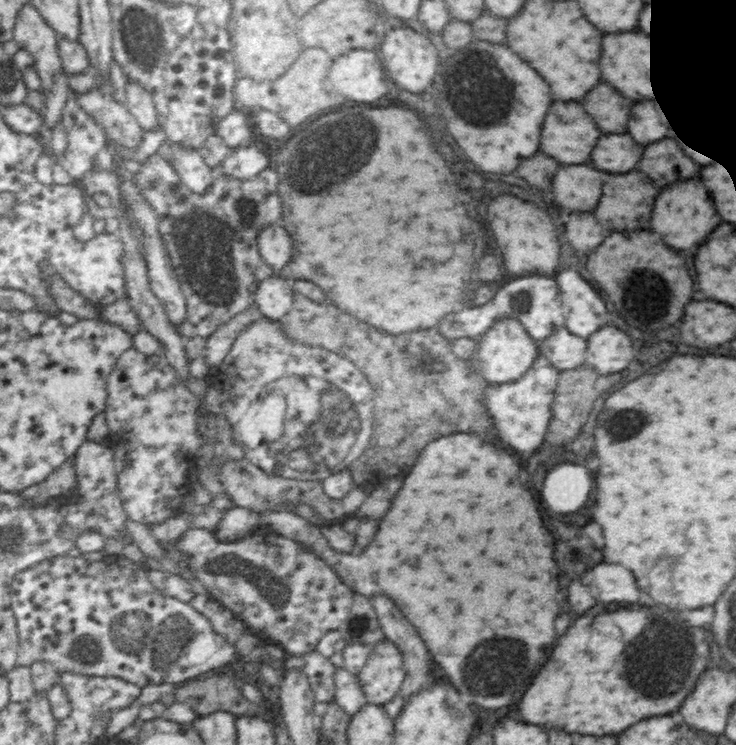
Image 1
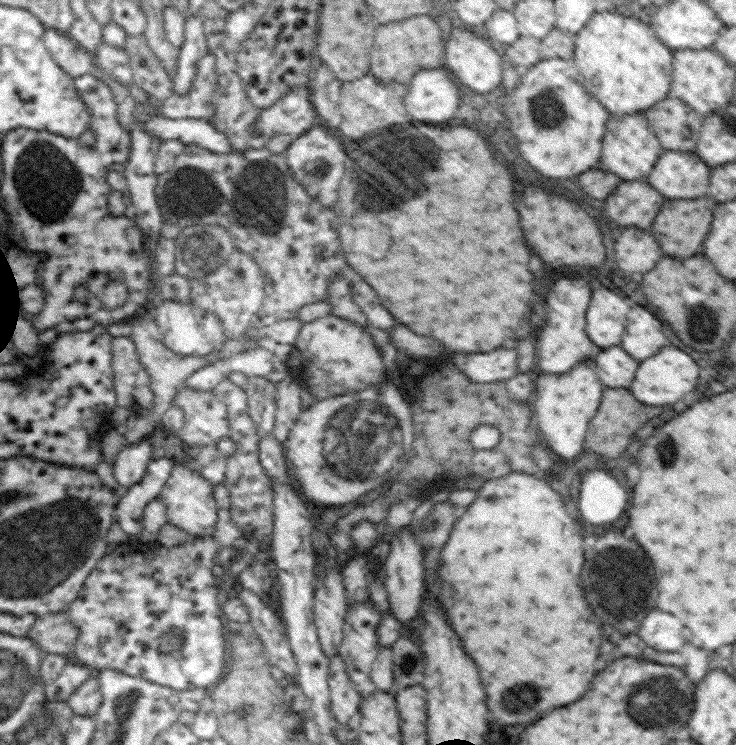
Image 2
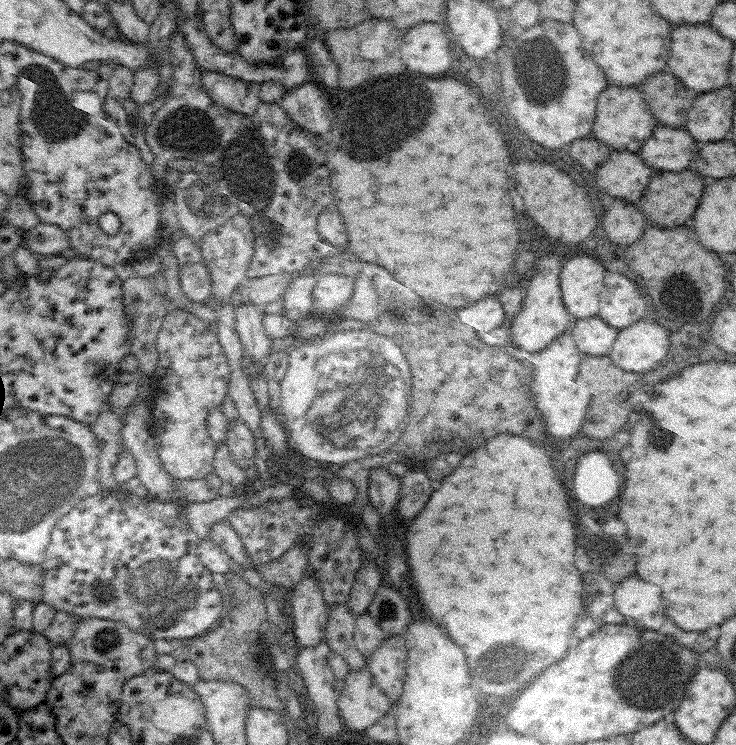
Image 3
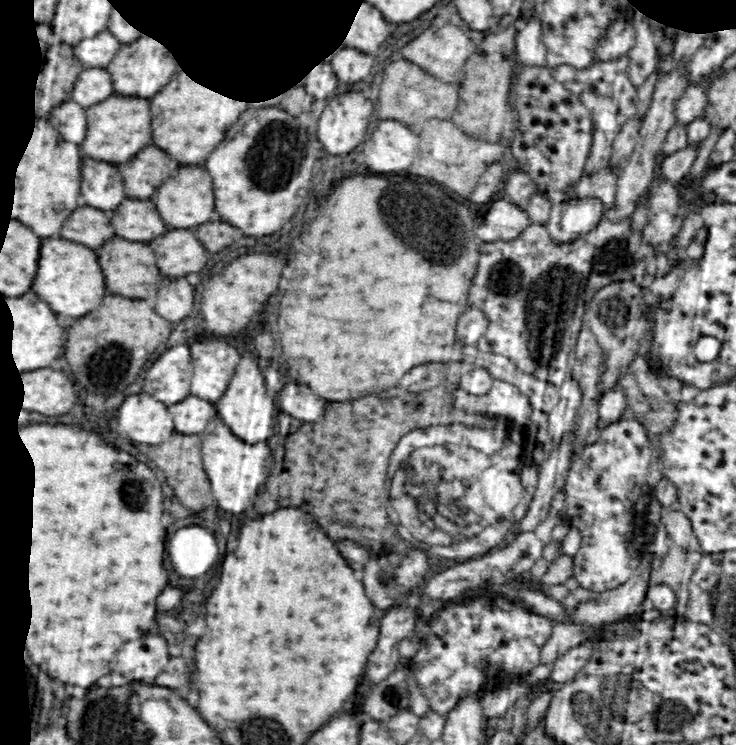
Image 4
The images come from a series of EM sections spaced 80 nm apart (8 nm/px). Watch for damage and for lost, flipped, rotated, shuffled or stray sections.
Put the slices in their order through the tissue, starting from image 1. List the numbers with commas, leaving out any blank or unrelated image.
1, 4, 3, 2

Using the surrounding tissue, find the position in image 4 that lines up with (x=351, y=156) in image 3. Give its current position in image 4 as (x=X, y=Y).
(x=453, y=264)

